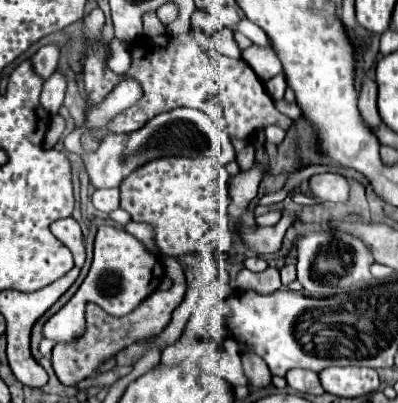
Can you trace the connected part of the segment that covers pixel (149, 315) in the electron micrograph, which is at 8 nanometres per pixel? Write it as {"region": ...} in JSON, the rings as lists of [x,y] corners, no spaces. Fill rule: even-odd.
{"region":[[[164,257],[164,267],[170,269],[172,277],[174,277],[174,285],[168,291],[154,291],[150,297],[146,297],[132,313],[128,313],[126,317],[112,317],[108,313],[104,313],[98,305],[90,303],[86,307],[86,333],[70,343],[56,343],[52,349],[52,365],[54,371],[60,379],[62,385],[76,385],[84,379],[88,379],[90,375],[94,375],[96,367],[114,357],[118,351],[122,351],[124,347],[136,343],[142,337],[148,335],[156,335],[160,331],[166,329],[166,325],[170,323],[172,311],[182,303],[184,293],[186,293],[186,277],[182,273],[182,265],[174,259],[174,257]]]}

